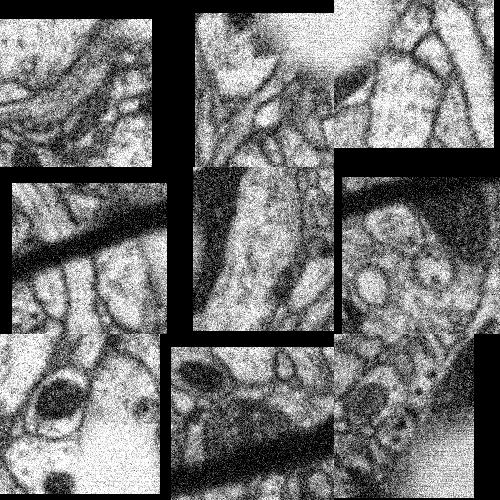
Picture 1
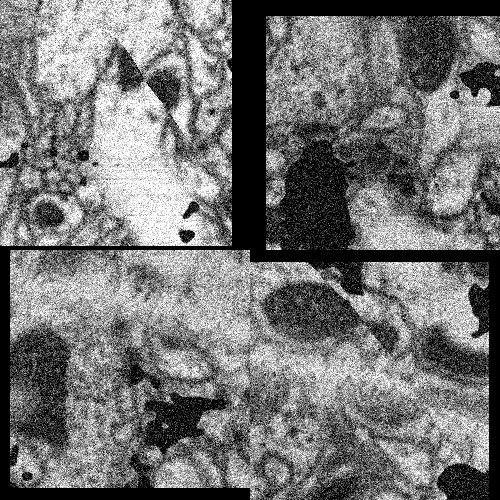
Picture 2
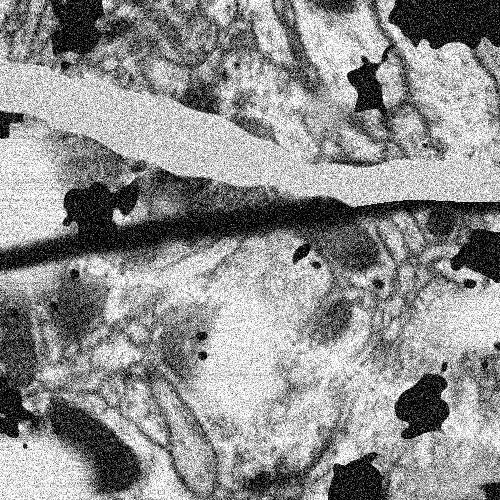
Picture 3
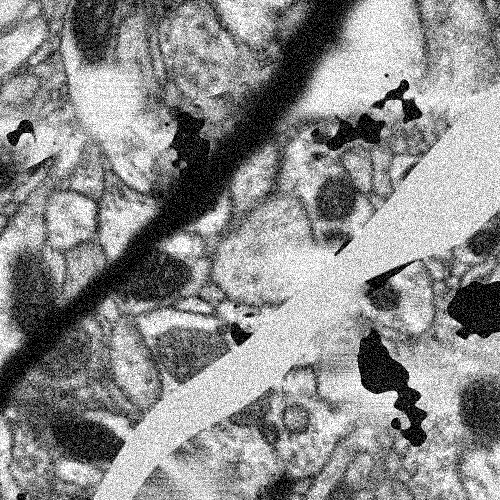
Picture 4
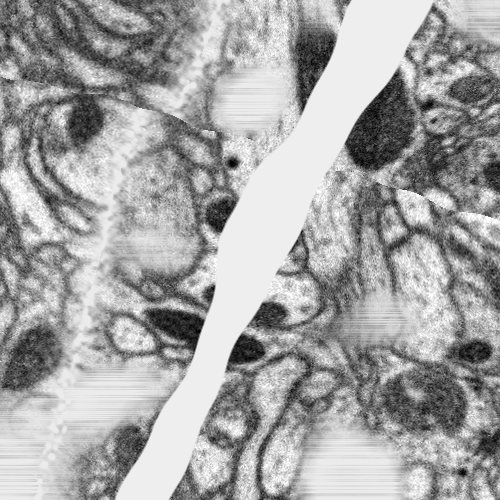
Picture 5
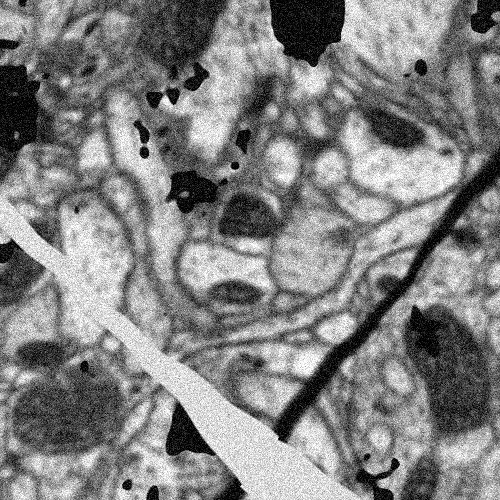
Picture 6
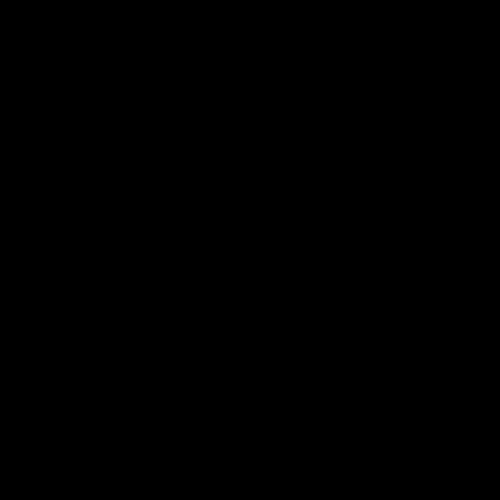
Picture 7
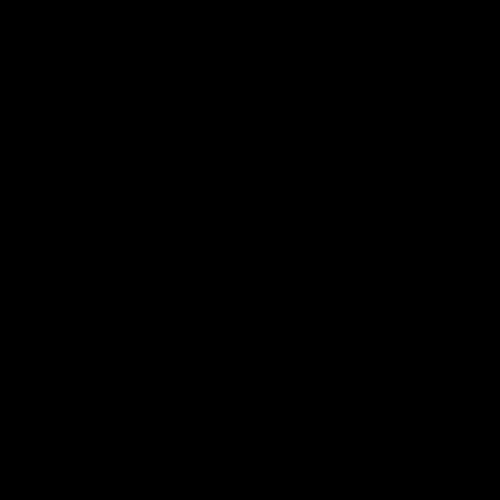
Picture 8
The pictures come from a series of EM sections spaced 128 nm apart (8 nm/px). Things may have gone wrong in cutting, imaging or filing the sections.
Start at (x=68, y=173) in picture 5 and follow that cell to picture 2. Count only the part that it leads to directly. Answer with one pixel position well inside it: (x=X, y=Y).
(x=131, y=109)

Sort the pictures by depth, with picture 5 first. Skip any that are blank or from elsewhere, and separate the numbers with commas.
5, 1, 6, 2, 4, 3

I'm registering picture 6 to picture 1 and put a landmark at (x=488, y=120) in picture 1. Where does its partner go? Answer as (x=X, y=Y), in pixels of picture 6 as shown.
(x=170, y=274)

